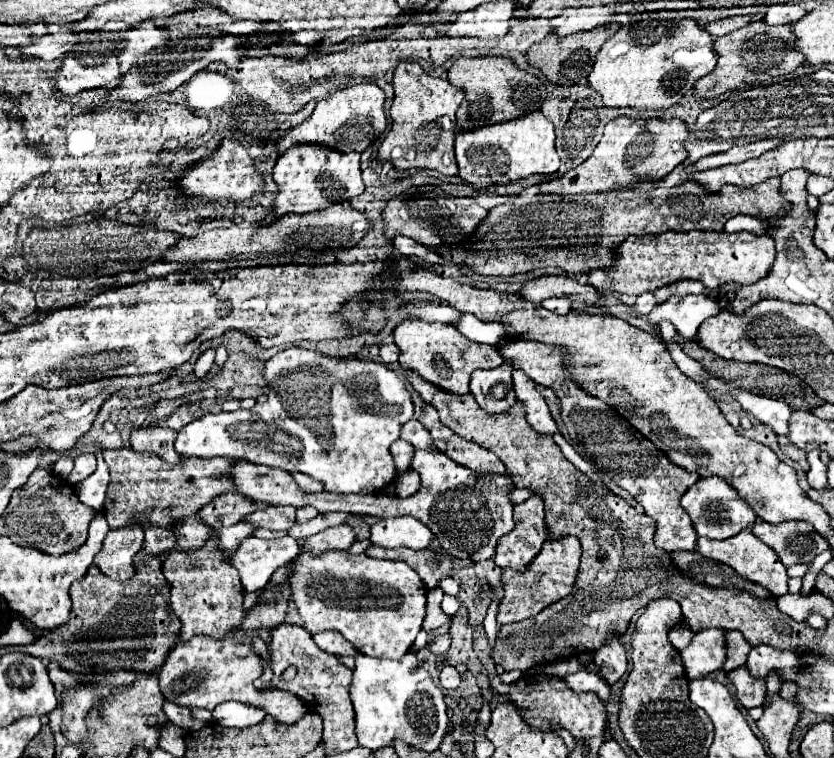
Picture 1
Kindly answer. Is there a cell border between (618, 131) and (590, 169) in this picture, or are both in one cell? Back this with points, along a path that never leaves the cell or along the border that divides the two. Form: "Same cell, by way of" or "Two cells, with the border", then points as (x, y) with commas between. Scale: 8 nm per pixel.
Same cell, by way of (610, 152)

